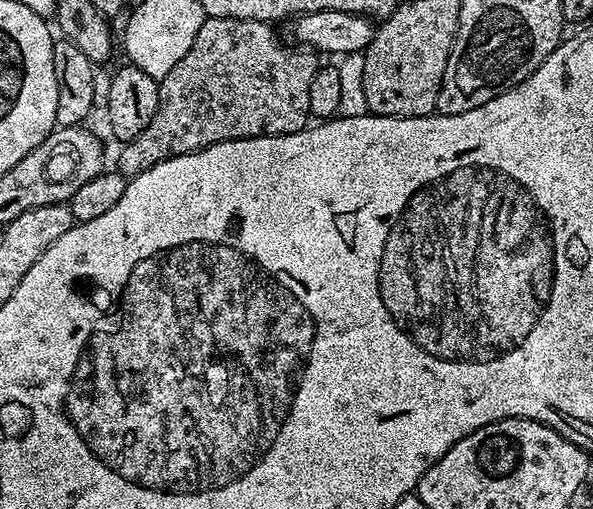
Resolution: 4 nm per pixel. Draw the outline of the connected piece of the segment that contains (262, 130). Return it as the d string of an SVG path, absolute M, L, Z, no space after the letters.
M205 16L202 27L198 27L198 36L194 38L194 47L170 71L170 75L159 78L160 98L158 99L158 111L154 111L154 119L150 119L150 127L142 131L132 141L123 142L119 146L120 158L117 159L115 168L131 179L142 171L154 167L171 157L195 153L197 149L209 149L211 145L217 145L223 141L241 141L247 137L281 137L283 133L297 133L310 125L310 79L314 79L318 68L317 54L307 47L297 47L295 44L283 45L280 37L275 33L273 26L267 21L251 21L250 19L234 19L233 17L209 17Z

